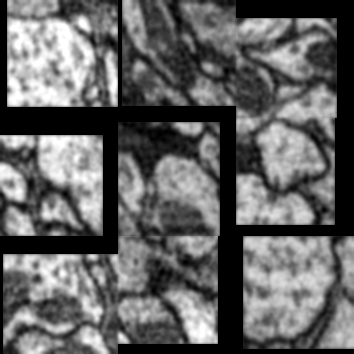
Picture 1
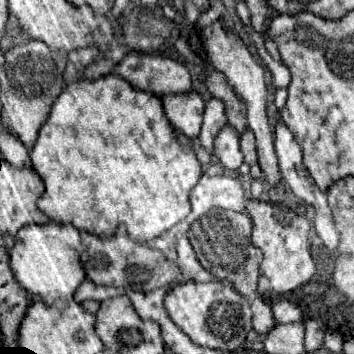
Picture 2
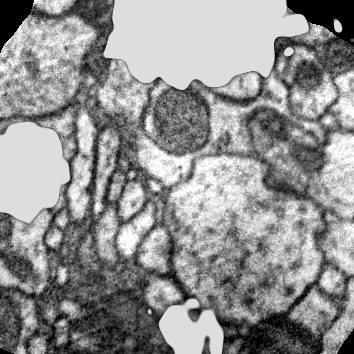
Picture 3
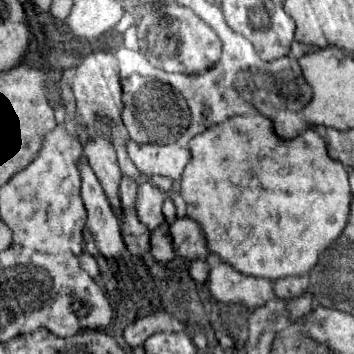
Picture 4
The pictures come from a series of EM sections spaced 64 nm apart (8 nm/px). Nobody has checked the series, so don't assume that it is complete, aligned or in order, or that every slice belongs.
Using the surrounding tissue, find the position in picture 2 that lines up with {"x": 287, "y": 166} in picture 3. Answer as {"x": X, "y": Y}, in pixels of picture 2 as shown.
{"x": 106, "y": 244}

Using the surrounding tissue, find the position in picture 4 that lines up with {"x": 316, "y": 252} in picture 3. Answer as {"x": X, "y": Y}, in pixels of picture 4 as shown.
{"x": 340, "y": 172}

